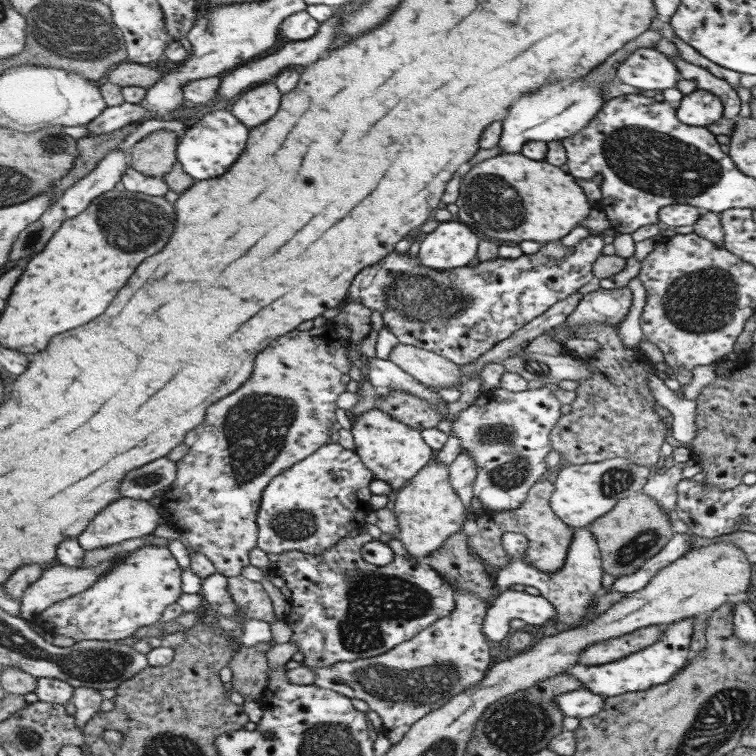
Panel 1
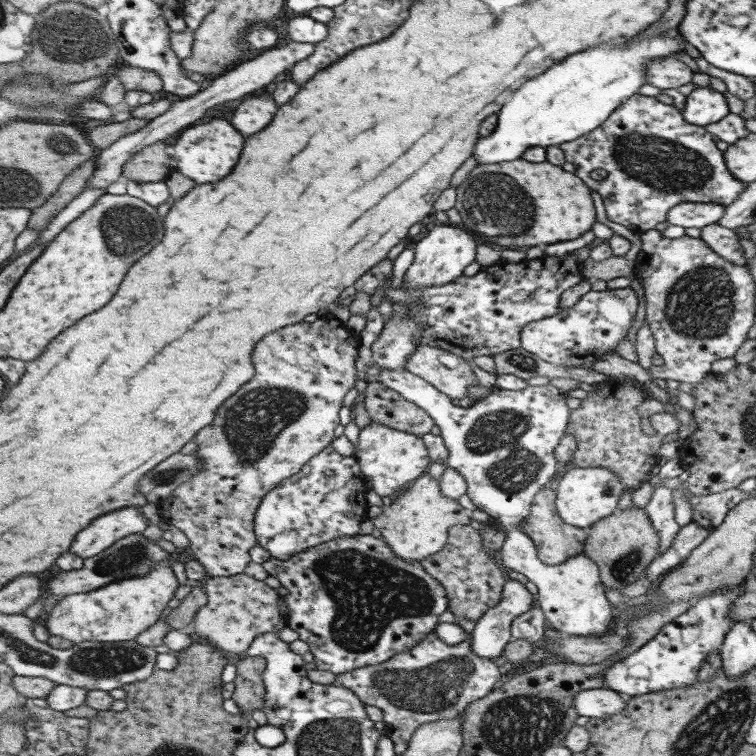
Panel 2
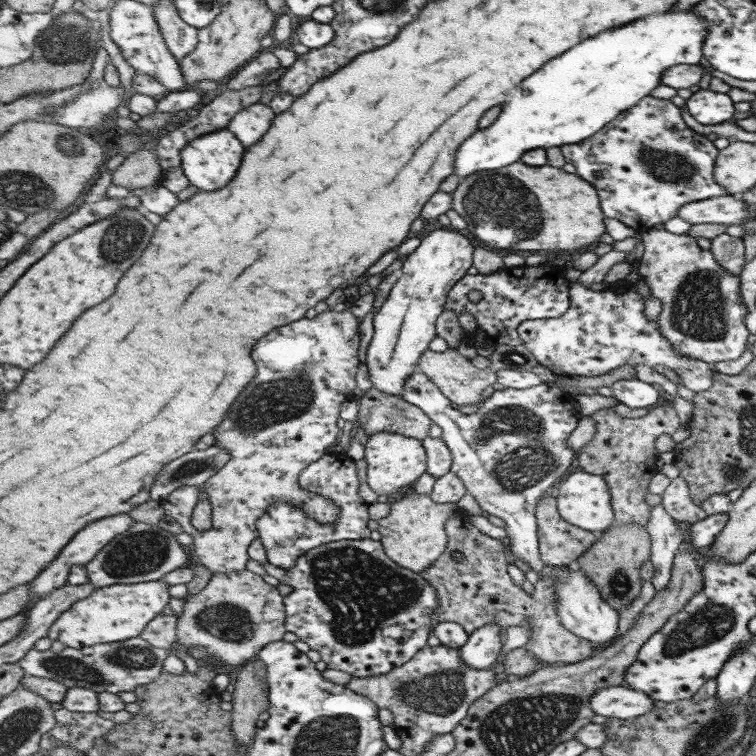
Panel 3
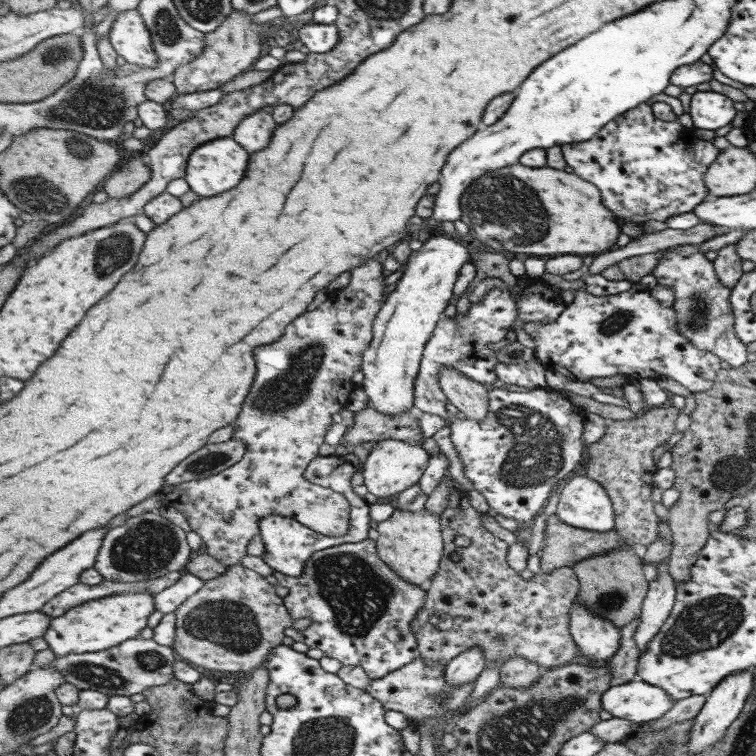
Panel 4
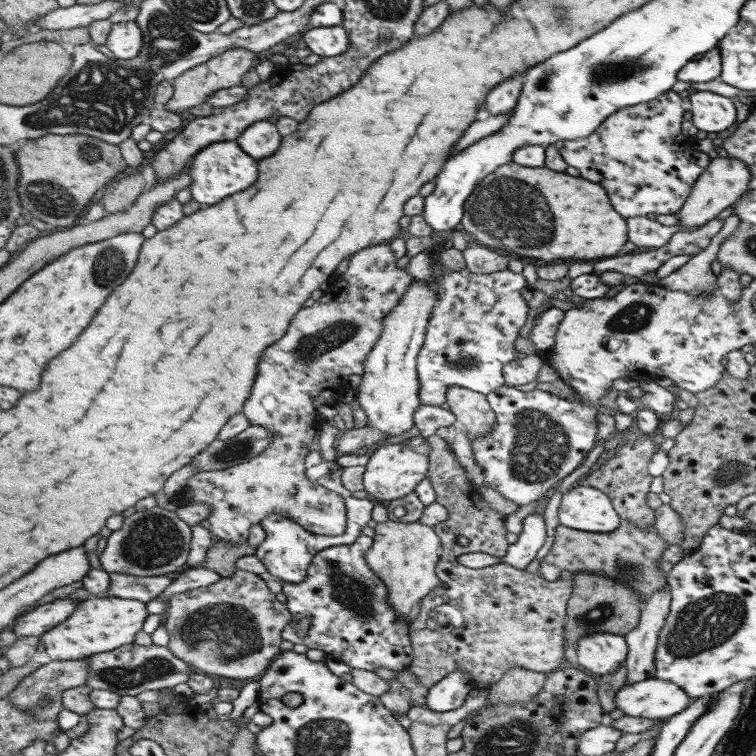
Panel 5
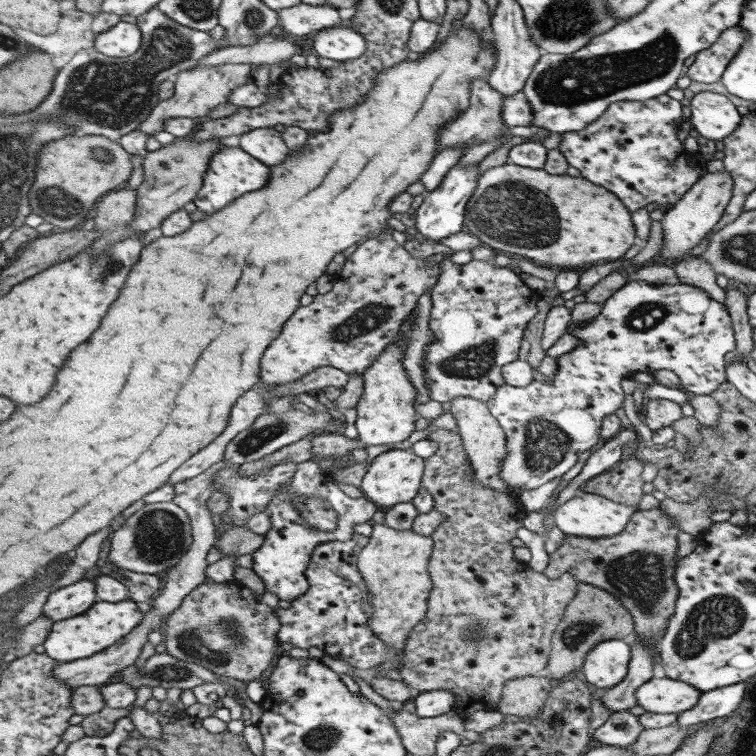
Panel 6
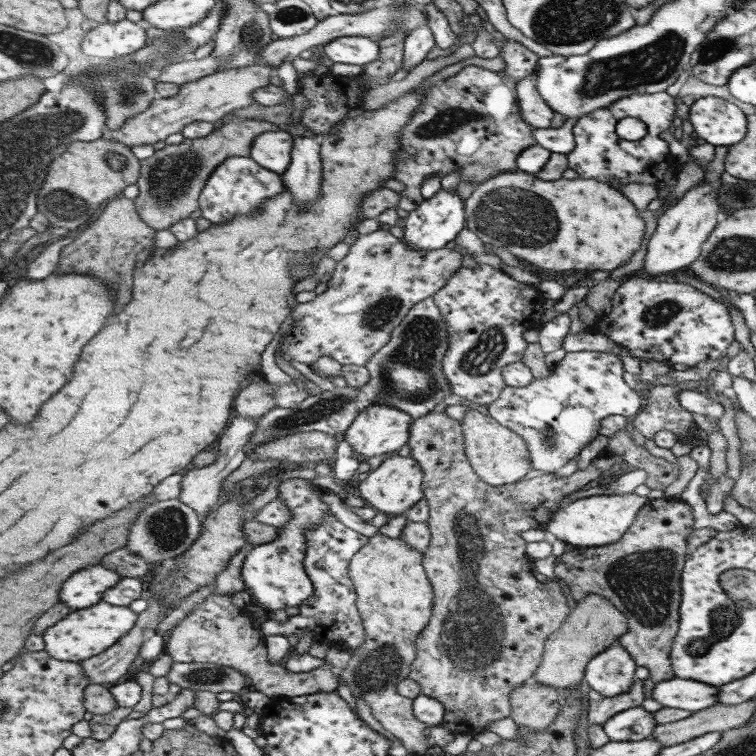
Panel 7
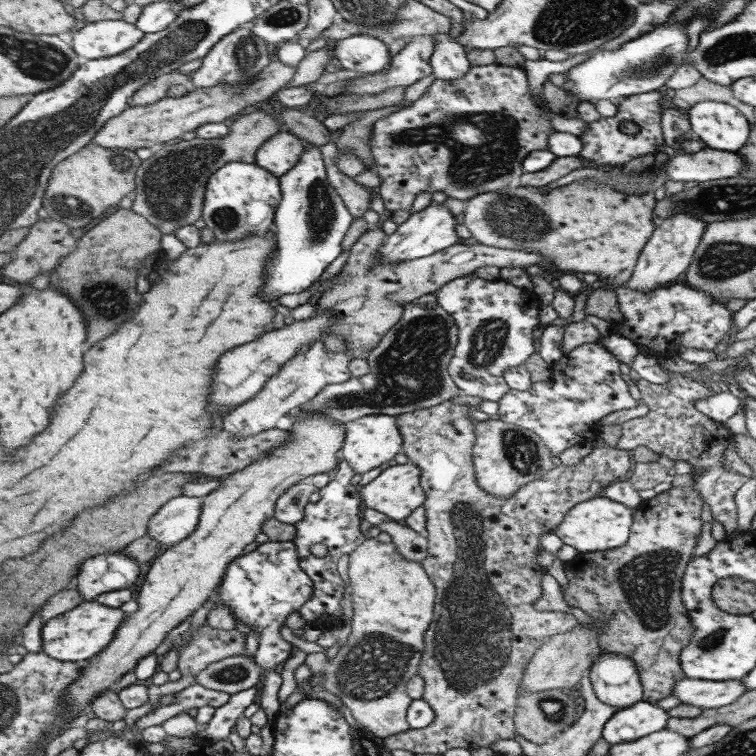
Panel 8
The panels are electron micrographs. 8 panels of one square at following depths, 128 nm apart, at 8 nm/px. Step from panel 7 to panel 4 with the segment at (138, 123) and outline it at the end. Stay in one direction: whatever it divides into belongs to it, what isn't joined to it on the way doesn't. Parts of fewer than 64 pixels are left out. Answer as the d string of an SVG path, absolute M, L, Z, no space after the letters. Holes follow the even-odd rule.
M234 10L214 33L206 35L207 46L203 54L190 64L179 66L171 78L176 84L178 96L221 88L239 74L255 67L263 57L263 28L253 23L250 14Z

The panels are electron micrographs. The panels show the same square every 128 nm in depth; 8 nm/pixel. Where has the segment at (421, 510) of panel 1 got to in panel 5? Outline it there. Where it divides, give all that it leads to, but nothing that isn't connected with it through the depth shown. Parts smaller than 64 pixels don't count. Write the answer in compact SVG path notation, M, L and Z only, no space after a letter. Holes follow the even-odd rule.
M387 520L377 524L374 528L374 544L367 551L367 562L371 564L371 570L375 570L375 574L379 574L379 578L383 578L383 582L387 584L387 588L391 590L390 602L395 608L395 612L399 614L399 618L405 614L413 614L415 606L421 605L423 598L427 594L433 592L435 588L442 584L438 577L439 561L442 560L442 539L438 536L438 531L433 526L427 526L420 521L417 522L395 522L395 520Z

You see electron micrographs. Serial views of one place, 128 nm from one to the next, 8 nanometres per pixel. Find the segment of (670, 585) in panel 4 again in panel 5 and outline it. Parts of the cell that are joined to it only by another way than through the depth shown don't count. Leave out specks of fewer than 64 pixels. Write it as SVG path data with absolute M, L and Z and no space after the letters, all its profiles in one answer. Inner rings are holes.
M665 588L651 594L645 602L642 602L638 624L629 633L624 634L629 651L623 662L627 672L626 684L651 678L655 674L653 654L655 654L659 631L669 611L670 600L671 594Z

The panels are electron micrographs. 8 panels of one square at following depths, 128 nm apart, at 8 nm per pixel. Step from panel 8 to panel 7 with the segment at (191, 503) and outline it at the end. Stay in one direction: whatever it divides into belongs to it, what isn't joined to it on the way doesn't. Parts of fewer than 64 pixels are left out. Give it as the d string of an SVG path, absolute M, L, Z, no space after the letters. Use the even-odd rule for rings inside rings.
M169 499L149 504L143 512L139 512L137 520L131 526L129 549L137 555L143 555L147 563L167 564L177 560L179 555L202 536L203 517L193 507L183 503L181 499Z

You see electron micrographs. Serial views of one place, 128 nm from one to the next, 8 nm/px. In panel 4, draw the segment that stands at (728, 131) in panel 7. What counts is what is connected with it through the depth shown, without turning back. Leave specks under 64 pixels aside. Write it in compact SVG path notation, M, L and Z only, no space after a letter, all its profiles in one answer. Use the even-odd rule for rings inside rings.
M695 91L690 96L689 114L694 129L715 130L730 124L736 110L733 101L715 91Z

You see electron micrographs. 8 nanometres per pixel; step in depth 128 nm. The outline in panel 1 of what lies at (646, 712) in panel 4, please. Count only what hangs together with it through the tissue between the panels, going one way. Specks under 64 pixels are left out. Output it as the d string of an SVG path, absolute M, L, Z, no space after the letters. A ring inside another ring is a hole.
M589 689L574 690L558 695L555 701L559 703L559 707L566 716L574 716L580 720L595 716L605 708L605 696Z

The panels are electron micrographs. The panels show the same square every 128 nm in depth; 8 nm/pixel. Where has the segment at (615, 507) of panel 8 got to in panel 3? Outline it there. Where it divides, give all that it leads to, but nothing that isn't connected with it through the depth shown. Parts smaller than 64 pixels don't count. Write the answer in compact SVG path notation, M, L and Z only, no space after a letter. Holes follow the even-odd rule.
M587 471L571 473L557 488L558 509L567 522L585 530L602 534L615 524L614 500L610 483L603 475L591 474Z

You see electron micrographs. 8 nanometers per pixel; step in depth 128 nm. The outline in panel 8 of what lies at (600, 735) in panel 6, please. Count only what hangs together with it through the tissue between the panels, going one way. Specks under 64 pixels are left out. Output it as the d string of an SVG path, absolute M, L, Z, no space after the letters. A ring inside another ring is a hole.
M641 701L615 711L607 722L603 737L611 747L634 742L665 727L670 716L657 705Z

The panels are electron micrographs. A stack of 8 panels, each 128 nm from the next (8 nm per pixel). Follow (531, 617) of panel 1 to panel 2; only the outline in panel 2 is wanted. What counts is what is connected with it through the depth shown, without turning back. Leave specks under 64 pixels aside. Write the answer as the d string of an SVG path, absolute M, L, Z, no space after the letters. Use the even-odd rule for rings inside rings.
M508 579L503 600L477 622L473 636L475 652L495 660L501 656L511 637L511 624L517 616L533 607L533 594L519 580Z

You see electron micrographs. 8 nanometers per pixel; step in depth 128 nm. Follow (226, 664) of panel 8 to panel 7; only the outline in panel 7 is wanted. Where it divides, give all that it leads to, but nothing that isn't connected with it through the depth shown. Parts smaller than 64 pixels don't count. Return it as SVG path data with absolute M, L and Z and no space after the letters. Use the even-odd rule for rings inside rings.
M173 661L165 678L167 682L175 683L183 689L211 690L217 693L241 693L251 683L243 671L215 663Z

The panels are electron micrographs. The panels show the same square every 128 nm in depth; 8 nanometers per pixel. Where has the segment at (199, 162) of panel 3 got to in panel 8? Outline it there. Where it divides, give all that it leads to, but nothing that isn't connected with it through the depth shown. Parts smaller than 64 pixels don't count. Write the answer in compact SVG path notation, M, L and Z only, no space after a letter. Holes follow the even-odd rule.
M230 162L211 176L206 188L202 219L223 242L263 236L275 226L278 206L283 200L281 179L258 163Z

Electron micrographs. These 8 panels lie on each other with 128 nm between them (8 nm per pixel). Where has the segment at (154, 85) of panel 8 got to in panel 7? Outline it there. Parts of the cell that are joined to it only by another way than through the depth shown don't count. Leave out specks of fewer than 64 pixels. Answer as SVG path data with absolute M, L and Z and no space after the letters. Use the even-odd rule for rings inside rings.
M210 53L201 60L194 60L192 57L186 61L172 64L157 75L157 82L173 82L177 84L185 84L185 82L193 82L204 76L219 70L218 59L215 59Z

